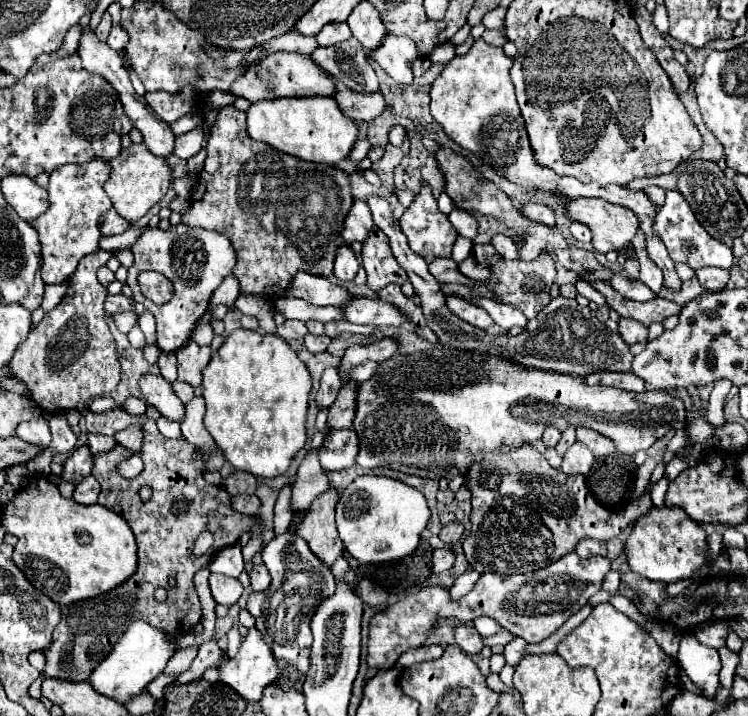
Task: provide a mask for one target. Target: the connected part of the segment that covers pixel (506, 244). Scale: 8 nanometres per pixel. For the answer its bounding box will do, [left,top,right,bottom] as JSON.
[491,235,519,260]

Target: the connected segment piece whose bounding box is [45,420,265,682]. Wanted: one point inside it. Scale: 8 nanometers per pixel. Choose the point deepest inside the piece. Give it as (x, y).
(184, 504)

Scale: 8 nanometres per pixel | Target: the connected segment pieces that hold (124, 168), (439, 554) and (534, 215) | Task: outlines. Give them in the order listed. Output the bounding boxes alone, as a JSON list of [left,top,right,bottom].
[[105,142,173,222],[431,550,455,574],[523,202,555,224]]

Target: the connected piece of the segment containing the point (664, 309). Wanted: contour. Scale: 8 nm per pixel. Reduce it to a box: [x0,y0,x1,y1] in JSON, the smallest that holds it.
[591,282,681,326]

